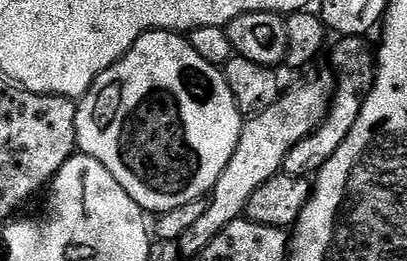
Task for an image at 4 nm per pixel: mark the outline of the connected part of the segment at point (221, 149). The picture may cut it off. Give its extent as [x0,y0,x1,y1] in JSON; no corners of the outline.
[76,30,244,214]

